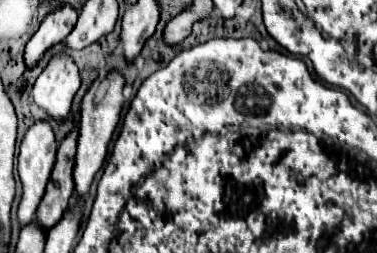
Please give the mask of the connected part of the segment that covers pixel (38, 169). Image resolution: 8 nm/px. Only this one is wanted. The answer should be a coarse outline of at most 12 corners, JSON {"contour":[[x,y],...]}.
{"contour":[[35,122],[19,150],[19,226],[33,222],[55,164],[49,122]]}

